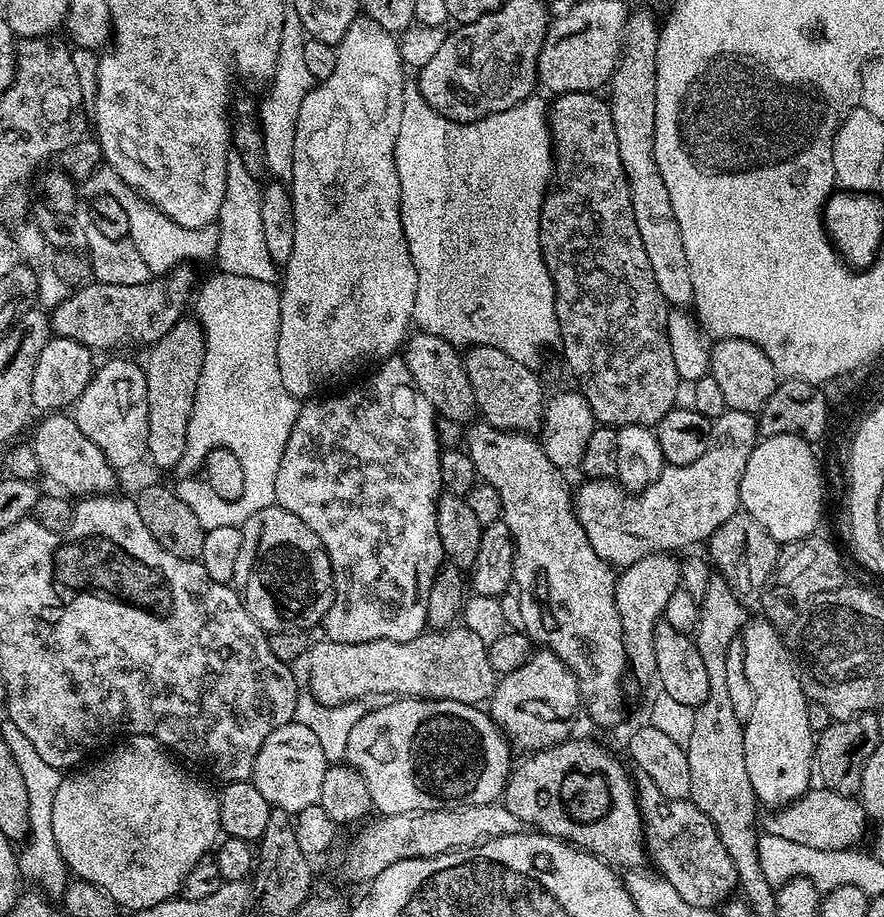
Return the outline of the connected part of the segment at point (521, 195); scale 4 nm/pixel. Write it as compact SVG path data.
M405 87L402 122L398 125L398 138L394 142L394 166L398 170L402 230L406 234L406 246L418 274L418 294L414 298L412 315L415 327L419 331L446 338L457 346L494 346L498 350L506 350L506 354L510 354L510 358L518 358L518 362L535 365L540 351L551 344L555 345L560 339L554 286L540 253L540 211L544 195L548 193L554 176L552 134L548 131L546 100L544 104L539 94L533 94L518 102L518 106L510 106L510 110L502 110L498 114L490 114L480 120L472 120L469 124L462 124L459 120L448 120L435 112L422 98L419 87Z

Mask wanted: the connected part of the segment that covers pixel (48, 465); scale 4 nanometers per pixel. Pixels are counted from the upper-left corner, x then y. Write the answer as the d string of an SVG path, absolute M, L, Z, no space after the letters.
M48 414L36 428L36 433L30 437L34 454L38 454L38 466L41 473L49 476L57 489L63 490L69 497L81 498L87 496L103 497L112 494L116 488L117 469L111 462L78 430L75 419L68 414Z

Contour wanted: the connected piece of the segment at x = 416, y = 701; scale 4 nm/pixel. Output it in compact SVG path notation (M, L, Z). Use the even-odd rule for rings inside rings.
M396 698L391 702L384 702L381 708L365 711L354 730L350 730L350 740L346 742L346 752L344 760L366 782L367 789L370 790L373 809L381 817L393 816L394 814L410 814L411 812L425 812L426 810L442 810L443 808L457 808L463 804L490 804L501 799L504 785L508 782L508 777L514 767L513 749L510 747L503 732L497 728L492 721L491 715L487 711L481 710L474 704L463 704L453 700L422 700L419 698Z

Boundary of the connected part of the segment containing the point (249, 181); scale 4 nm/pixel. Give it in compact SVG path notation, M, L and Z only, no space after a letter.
M236 153L228 155L226 188L216 219L218 246L215 261L220 272L236 277L254 278L256 281L277 283L280 278L278 265L273 262L270 250L263 239L261 212L261 183L252 177Z

